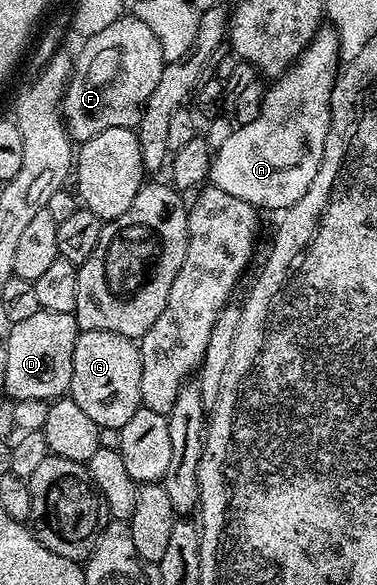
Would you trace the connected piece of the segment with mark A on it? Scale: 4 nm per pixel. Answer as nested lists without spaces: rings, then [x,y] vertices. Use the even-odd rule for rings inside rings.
[[[323,25],[315,33],[307,49],[303,49],[297,62],[268,84],[259,117],[255,117],[255,121],[250,123],[234,126],[231,137],[227,137],[227,141],[223,141],[223,145],[219,145],[213,151],[213,164],[209,166],[208,182],[223,189],[223,193],[231,193],[231,197],[239,197],[239,201],[247,201],[258,209],[266,207],[269,211],[284,213],[294,207],[299,197],[303,197],[303,193],[311,189],[315,173],[319,173],[331,125],[331,93],[341,66],[337,31],[331,25]]]

